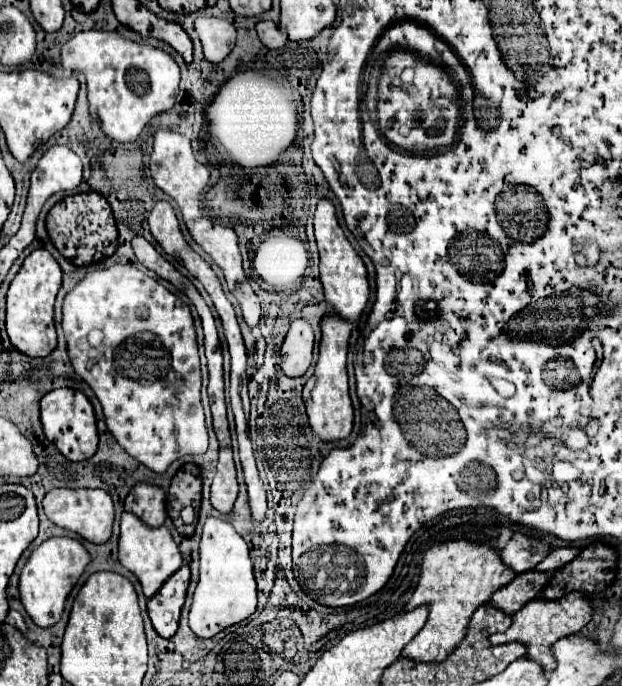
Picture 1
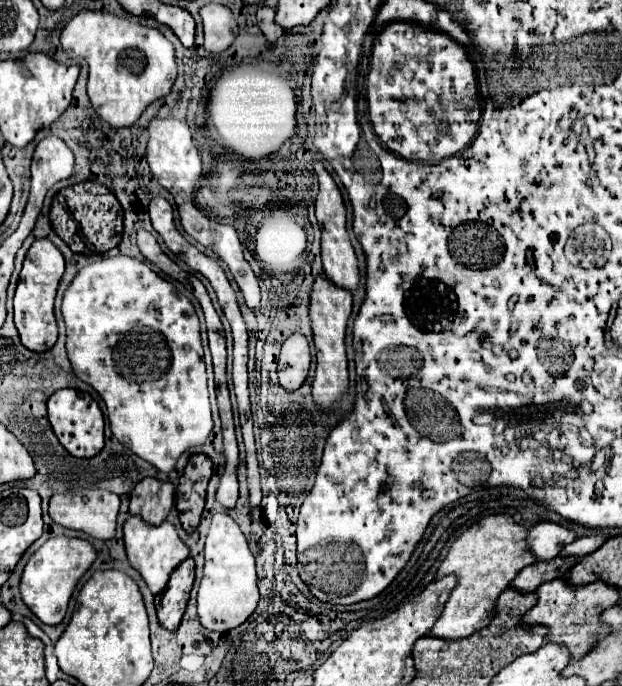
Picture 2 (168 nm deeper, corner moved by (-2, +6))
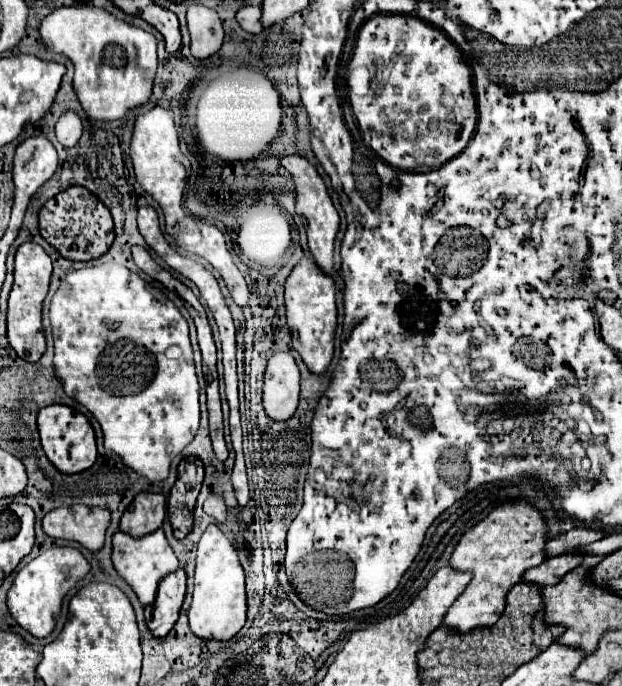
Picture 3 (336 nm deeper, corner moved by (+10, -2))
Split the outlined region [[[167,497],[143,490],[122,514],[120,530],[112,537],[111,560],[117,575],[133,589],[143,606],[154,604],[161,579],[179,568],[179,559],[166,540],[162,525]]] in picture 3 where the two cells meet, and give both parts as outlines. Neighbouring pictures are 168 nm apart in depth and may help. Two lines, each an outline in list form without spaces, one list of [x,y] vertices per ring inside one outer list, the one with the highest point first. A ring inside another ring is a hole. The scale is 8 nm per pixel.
[[[143,490],[122,514],[120,530],[132,537],[144,537],[162,528],[167,517],[167,497]]]
[[[158,529],[144,537],[132,537],[118,531],[112,537],[111,560],[117,575],[133,589],[143,606],[154,604],[161,579],[179,568],[179,559],[174,554],[163,529]]]

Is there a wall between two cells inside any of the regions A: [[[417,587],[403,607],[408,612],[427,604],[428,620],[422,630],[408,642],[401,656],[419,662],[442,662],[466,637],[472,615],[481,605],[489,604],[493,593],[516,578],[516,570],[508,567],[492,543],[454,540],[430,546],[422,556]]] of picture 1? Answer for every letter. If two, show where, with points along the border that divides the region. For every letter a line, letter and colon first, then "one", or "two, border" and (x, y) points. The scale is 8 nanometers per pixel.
A: one

